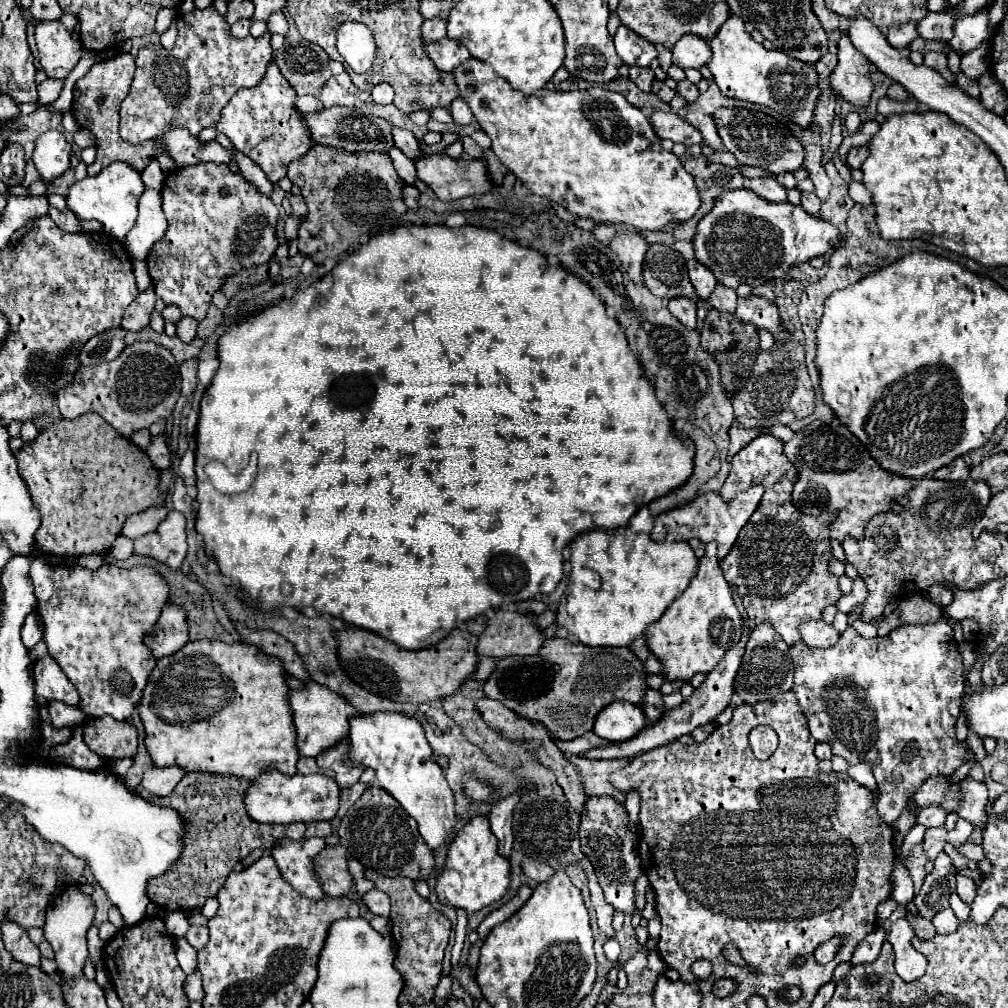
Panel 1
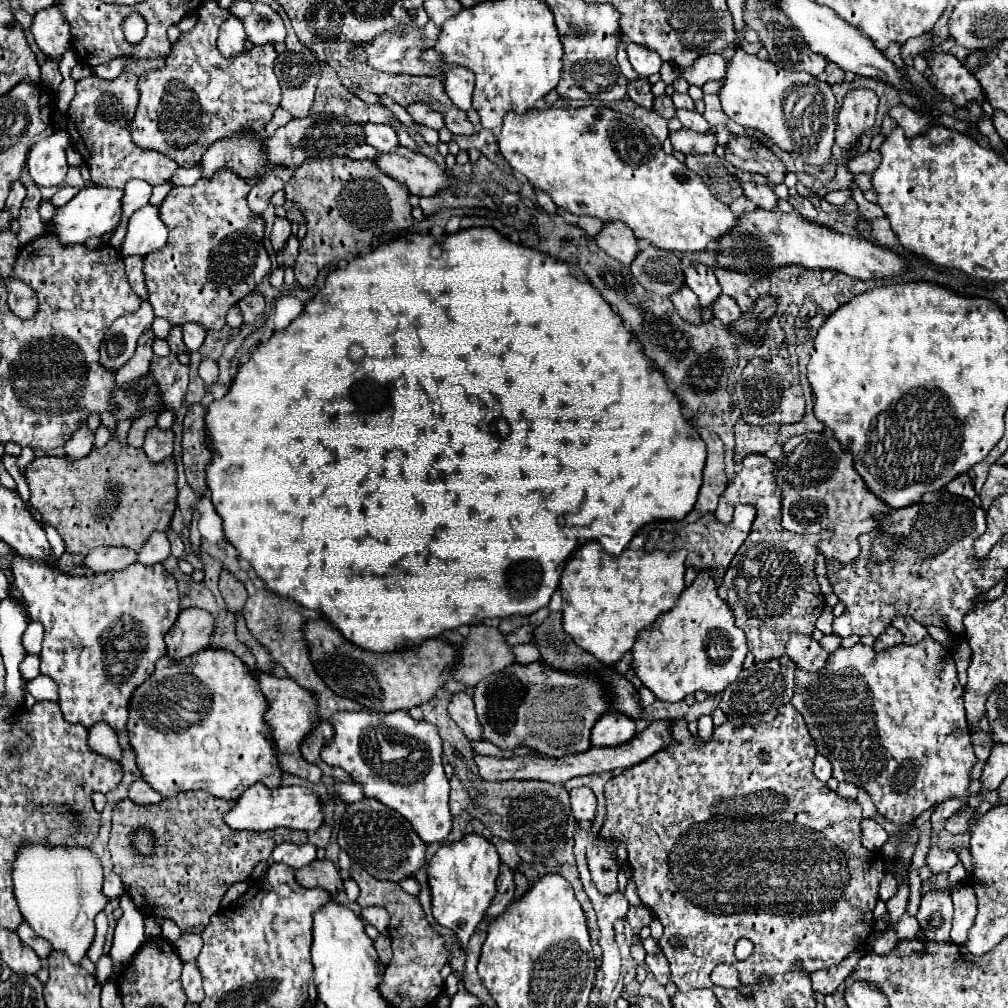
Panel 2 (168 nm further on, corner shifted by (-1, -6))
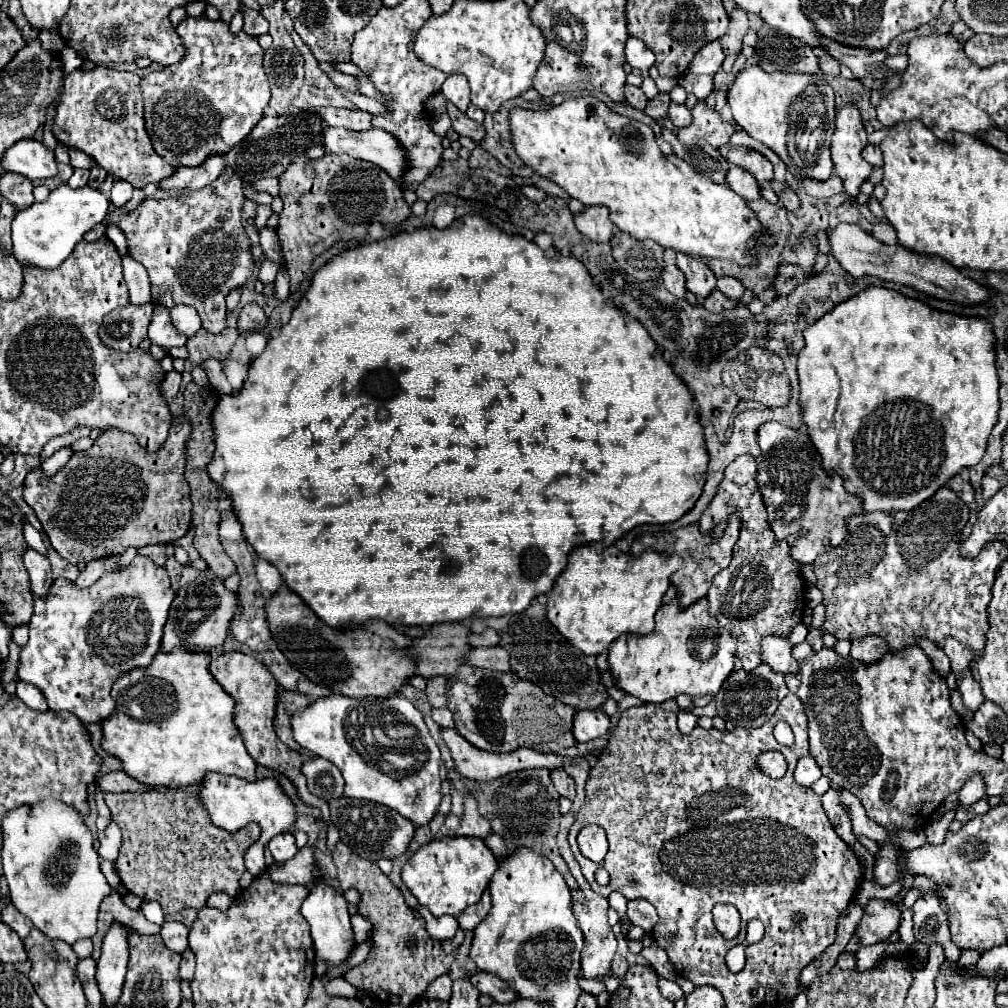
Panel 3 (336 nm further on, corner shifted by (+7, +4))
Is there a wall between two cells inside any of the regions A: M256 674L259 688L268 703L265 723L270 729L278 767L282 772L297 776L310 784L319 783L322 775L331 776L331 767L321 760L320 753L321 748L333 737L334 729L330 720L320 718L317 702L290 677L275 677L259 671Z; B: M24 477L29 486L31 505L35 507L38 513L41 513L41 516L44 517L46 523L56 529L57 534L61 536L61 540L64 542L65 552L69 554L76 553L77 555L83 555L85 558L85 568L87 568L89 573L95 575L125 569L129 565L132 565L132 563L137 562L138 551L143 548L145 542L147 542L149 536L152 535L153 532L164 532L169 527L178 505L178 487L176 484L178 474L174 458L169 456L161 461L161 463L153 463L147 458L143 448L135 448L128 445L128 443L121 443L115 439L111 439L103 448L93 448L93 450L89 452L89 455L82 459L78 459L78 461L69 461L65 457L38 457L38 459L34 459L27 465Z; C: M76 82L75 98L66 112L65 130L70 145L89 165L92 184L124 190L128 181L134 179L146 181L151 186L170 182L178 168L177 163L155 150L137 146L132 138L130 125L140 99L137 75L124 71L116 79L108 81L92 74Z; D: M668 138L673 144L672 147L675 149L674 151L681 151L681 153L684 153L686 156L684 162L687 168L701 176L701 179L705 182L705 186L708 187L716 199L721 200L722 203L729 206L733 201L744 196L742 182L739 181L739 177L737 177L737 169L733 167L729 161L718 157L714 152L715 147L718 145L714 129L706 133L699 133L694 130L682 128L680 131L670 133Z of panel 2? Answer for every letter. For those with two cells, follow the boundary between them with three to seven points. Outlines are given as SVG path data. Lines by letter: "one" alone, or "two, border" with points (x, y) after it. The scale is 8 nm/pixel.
A: two, border (319, 717), (316, 725), (301, 740), (299, 750), (300, 755), (313, 763), (322, 774)
B: two, border (137, 552), (124, 546), (99, 545), (92, 548), (84, 556)
C: one
D: two, border (713, 152), (690, 153), (686, 156)

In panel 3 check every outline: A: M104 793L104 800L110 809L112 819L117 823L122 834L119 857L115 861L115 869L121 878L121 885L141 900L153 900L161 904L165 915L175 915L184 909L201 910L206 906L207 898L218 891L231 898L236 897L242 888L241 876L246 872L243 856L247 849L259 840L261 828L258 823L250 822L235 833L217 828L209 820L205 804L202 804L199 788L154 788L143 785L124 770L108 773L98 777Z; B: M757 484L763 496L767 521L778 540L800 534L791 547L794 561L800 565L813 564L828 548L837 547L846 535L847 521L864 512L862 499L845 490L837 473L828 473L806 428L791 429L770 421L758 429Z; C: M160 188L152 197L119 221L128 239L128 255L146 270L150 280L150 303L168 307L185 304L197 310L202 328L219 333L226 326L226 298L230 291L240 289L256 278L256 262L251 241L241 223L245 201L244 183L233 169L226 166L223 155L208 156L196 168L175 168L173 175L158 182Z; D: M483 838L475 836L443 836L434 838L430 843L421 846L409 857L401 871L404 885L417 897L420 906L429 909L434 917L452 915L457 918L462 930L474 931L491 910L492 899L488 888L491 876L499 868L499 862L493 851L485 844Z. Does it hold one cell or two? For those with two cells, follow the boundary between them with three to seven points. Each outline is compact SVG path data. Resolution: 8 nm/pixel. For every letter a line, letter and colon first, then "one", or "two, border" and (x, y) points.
A: two, border (152, 789), (144, 793), (128, 791), (103, 792)
B: one
C: two, border (226, 166), (210, 184), (195, 190), (179, 190), (170, 193), (164, 188), (159, 188)
D: two, border (487, 887), (481, 894), (481, 897), (471, 904), (458, 918)

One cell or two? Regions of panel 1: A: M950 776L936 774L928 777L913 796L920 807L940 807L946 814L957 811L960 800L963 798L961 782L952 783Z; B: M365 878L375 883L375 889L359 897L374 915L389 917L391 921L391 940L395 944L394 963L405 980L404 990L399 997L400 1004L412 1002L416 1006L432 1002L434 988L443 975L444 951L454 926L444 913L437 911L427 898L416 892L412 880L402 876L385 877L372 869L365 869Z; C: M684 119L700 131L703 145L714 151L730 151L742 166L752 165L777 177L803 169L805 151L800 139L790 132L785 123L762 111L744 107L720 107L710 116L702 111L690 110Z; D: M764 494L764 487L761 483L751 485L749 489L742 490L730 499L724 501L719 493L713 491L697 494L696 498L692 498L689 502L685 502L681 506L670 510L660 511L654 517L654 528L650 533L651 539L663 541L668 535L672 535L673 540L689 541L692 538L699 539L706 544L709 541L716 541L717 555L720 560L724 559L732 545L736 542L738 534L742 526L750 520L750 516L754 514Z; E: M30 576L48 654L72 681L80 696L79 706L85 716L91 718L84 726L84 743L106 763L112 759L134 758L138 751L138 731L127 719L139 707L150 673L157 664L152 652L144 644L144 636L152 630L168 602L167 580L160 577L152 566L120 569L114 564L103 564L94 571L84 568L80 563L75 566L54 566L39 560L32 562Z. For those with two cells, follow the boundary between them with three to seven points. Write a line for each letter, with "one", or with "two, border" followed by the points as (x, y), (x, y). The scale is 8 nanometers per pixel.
A: one
B: two, border (375, 889), (379, 888), (388, 897), (390, 903), (389, 916)
C: two, border (713, 116), (717, 134), (725, 149)
D: one
E: two, border (91, 718), (108, 715), (126, 720)

